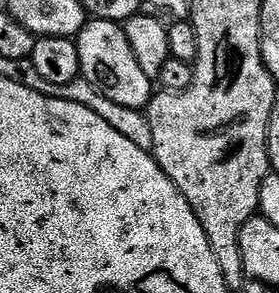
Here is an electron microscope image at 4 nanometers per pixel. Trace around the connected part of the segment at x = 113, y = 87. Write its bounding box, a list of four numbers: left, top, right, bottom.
[77,20,153,110]

